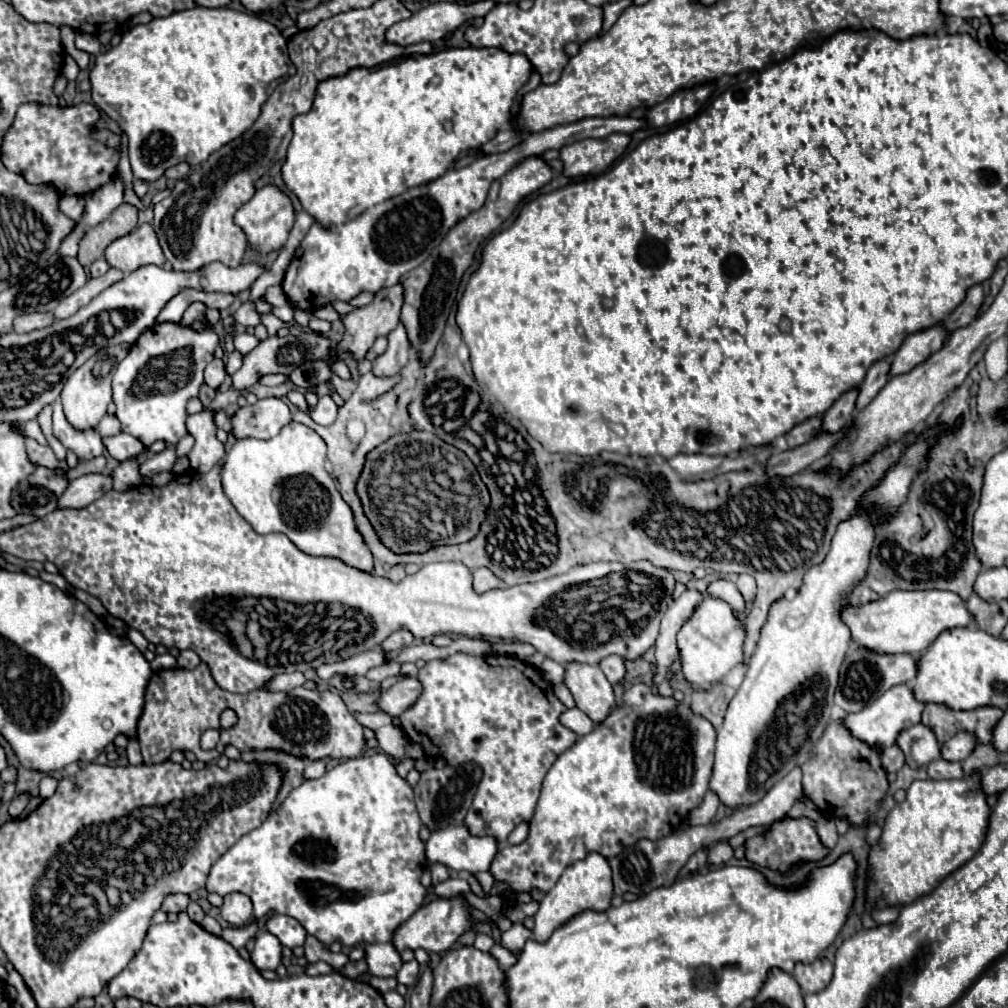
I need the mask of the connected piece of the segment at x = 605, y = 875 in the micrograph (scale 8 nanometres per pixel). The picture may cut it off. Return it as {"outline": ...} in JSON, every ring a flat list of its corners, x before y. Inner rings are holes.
{"outline":[[587,853,585,859,567,867,563,871,561,879,557,881,557,885,541,899,539,911,533,917,535,919,533,937,539,943,547,941,553,935,553,931,557,927,561,927,561,923,569,921,573,915,581,913,581,911,587,911,587,909,593,909,593,911,609,909,611,897,613,897,613,883,611,883,611,869,609,869,607,859,599,853]]}

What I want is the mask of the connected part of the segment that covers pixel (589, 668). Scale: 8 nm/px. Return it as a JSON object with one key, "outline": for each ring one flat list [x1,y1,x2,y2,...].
{"outline":[[567,663,565,665,565,685,571,691,577,707,597,723,597,719,605,719,605,711,613,707,615,695,613,687,603,675,603,671,595,665,587,663]]}

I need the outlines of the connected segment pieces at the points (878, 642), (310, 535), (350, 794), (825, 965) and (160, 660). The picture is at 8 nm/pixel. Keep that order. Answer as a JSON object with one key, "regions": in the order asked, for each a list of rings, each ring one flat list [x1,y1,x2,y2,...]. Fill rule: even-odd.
{"regions":[[[891,591,887,597,865,603,849,605,843,609,843,619,851,629,853,641,863,647,873,647,873,651,889,653,925,653,931,643,945,629,969,627,975,623,975,617,969,613,965,601,953,591]],[[291,421,273,439,239,439,225,455,223,467,223,493,233,503,237,513,255,529,259,535,273,531,285,533,301,551,309,555,333,555,361,571,373,573,373,555,357,529,351,507,341,499,333,477,325,469,327,445,309,427]],[[375,753,347,759,329,769,323,777,305,781,301,787,293,789,283,805,273,811,261,827,243,835,225,855,221,855,221,859,211,867,207,889,219,895,235,891,247,893,255,907,255,919,261,919,267,913,293,915,309,935,327,945,333,941,341,941,343,945,385,943,391,941,397,927,423,905,427,893,419,883,427,865,425,843,419,839,419,827,421,819,415,807,413,789,397,775,395,765,387,755],[305,839,325,839,325,843,333,843,333,847,337,847,337,859,333,859,333,863,305,863,305,859,293,851,293,847,305,843],[315,885,321,885,321,889,339,887,341,891,351,891,351,897,327,901]],[[825,957,813,963,797,963,793,969,795,981,801,985,803,993,817,993,829,985,833,979,833,963]],[[159,655,151,661,151,669,159,671,159,669,173,669,177,667,177,659,173,655]]]}

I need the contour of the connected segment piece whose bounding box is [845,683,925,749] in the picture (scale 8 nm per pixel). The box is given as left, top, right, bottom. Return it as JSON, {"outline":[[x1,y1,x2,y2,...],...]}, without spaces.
{"outline":[[903,683,903,685,891,687,885,695,881,695,869,707,865,707,865,711,847,715,845,717,845,725,849,727,849,731,853,731,853,735,857,735,861,741,869,743,871,747,885,749,885,747,891,747,897,741,897,735,905,727,913,727,913,723,921,721,923,707,925,707,925,703,917,701,915,695,913,695,913,689]]}

